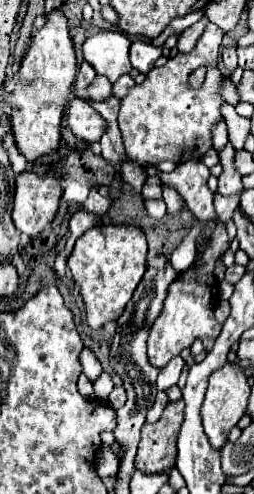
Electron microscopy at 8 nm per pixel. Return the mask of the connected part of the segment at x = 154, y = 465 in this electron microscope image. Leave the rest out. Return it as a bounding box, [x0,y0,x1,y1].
[135,400,183,474]

